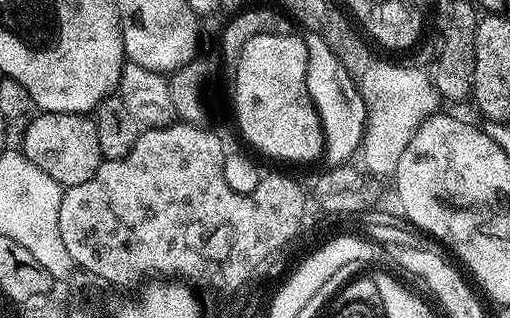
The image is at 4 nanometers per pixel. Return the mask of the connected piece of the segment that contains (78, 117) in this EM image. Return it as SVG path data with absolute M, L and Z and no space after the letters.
M41 112L34 115L20 140L19 148L25 157L65 188L87 182L103 159L99 150L97 121L80 112Z

